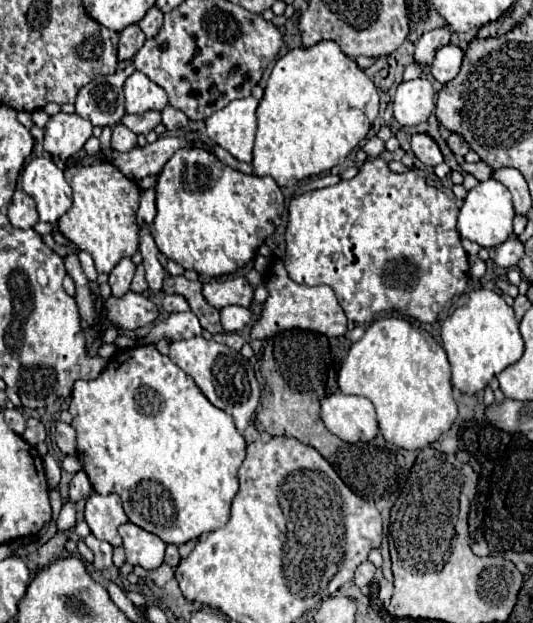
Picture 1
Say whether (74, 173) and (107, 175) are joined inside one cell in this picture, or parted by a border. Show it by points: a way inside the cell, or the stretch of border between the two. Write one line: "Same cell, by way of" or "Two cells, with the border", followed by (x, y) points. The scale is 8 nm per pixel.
Same cell, by way of (90, 175)

